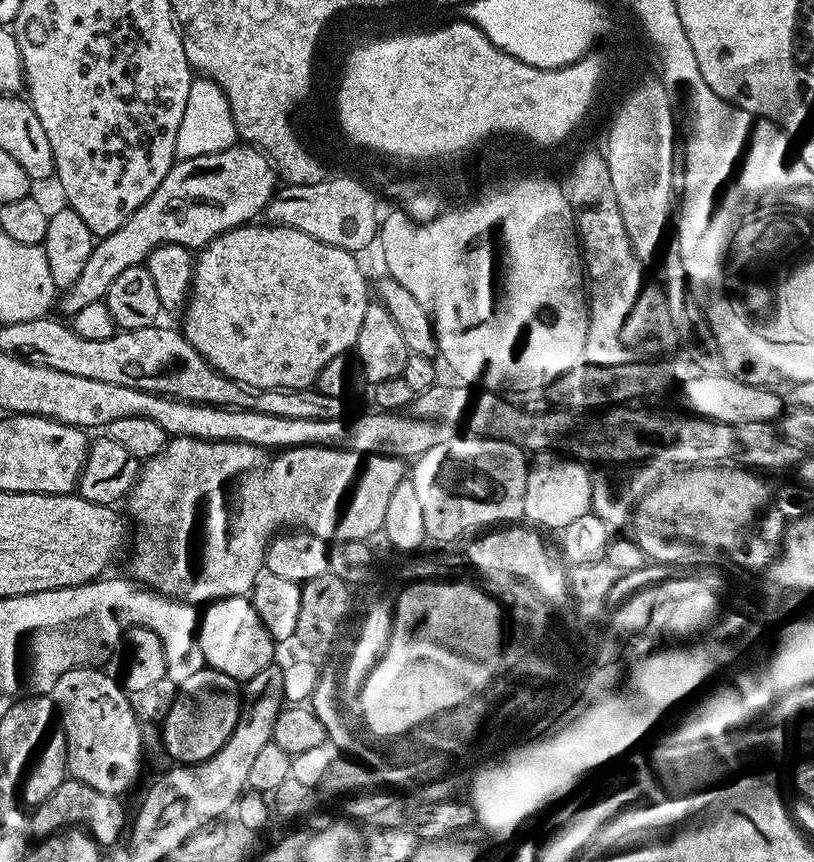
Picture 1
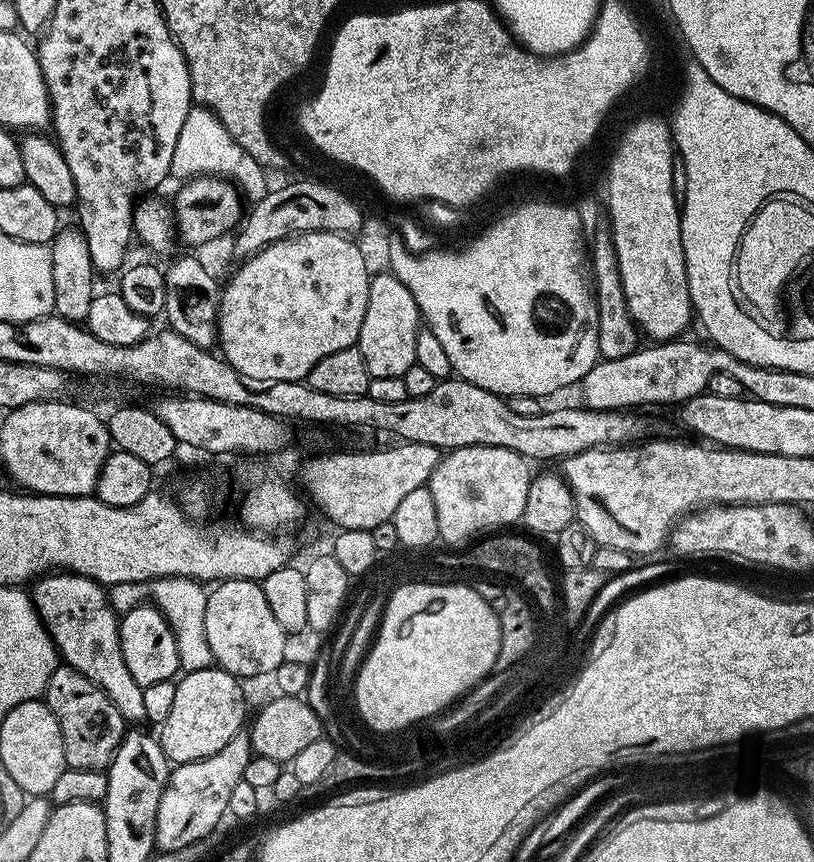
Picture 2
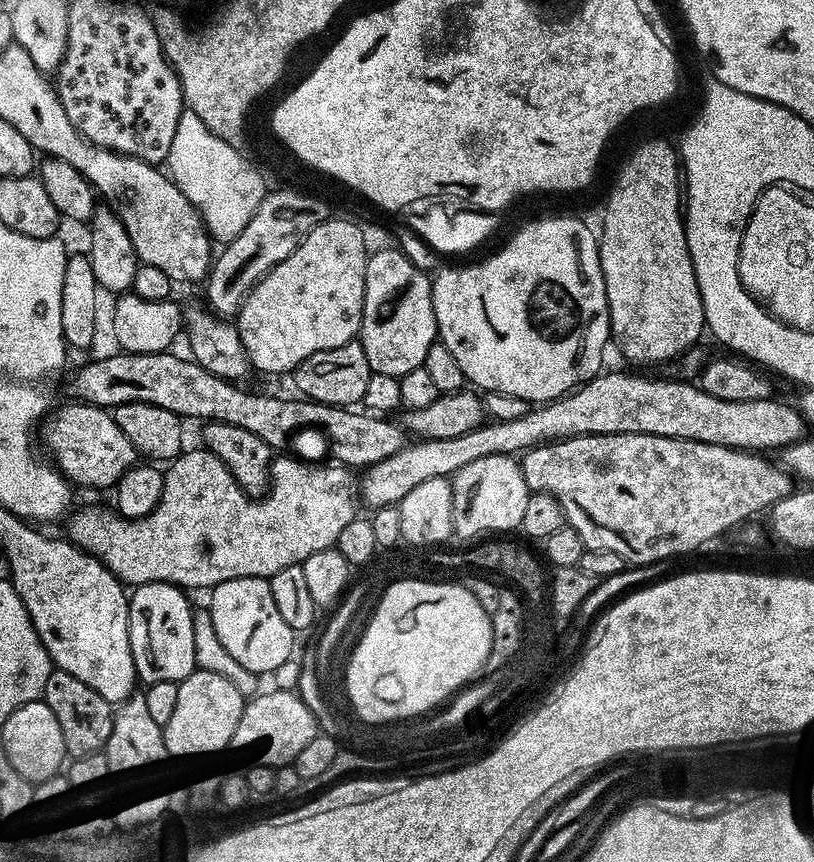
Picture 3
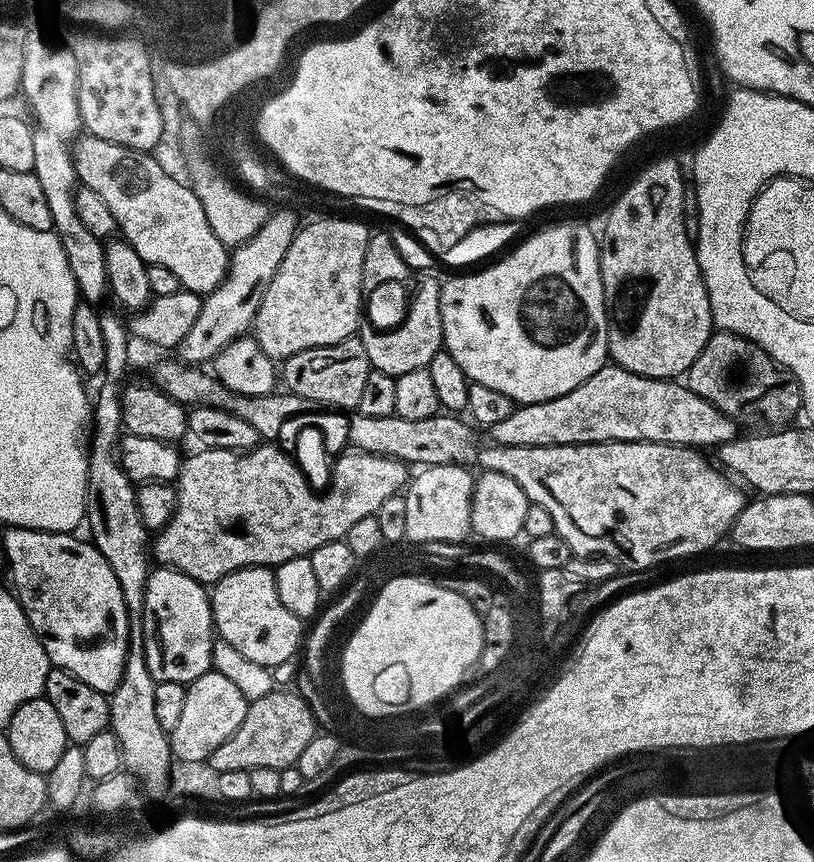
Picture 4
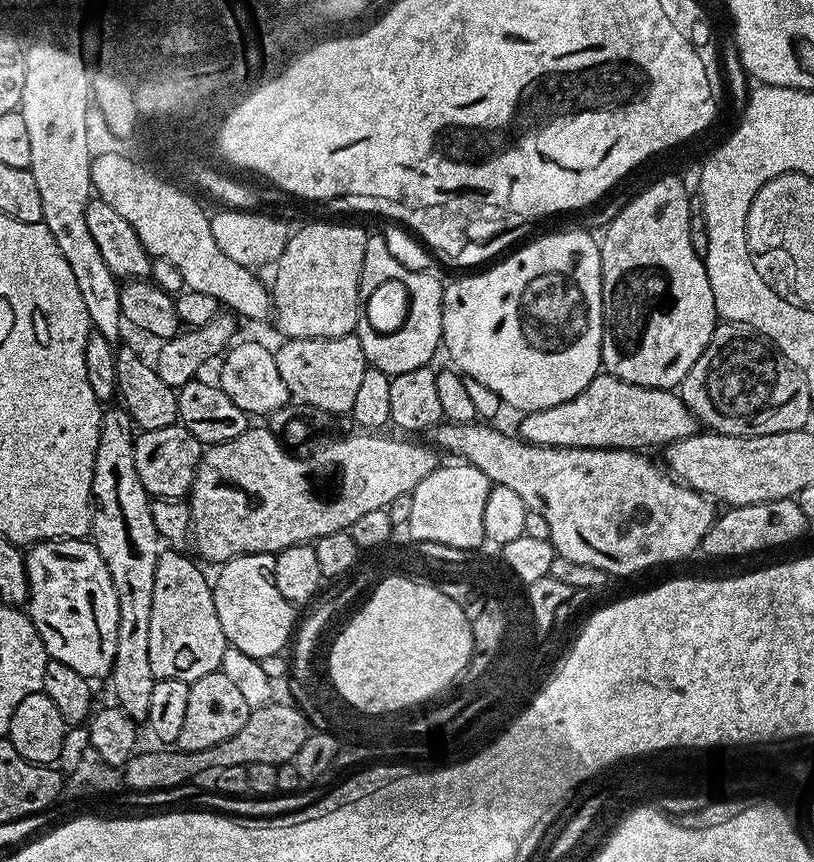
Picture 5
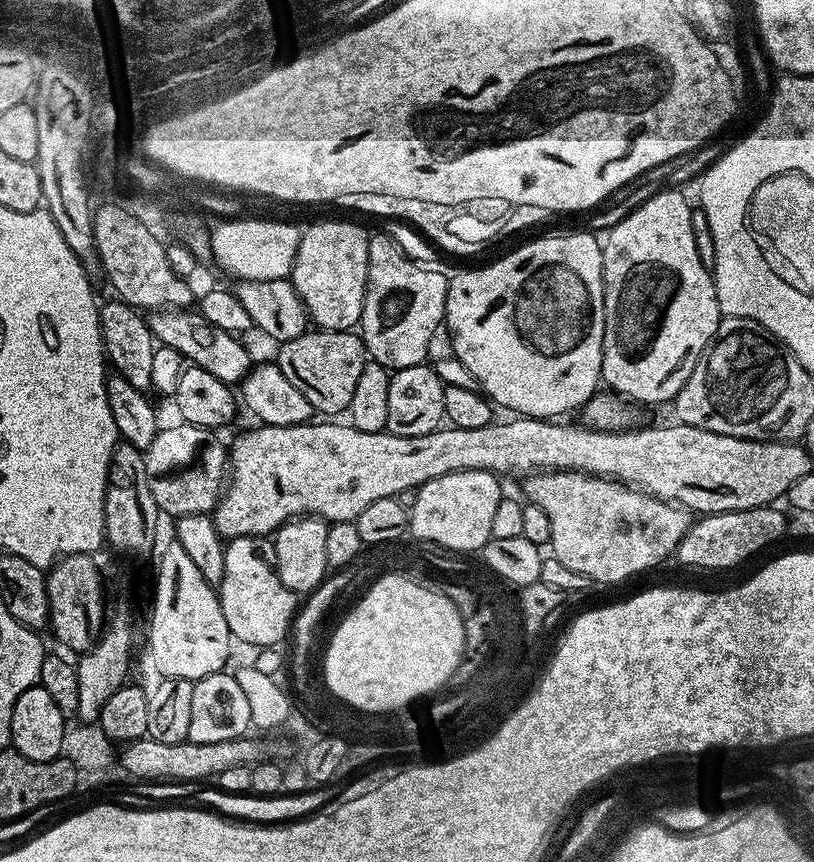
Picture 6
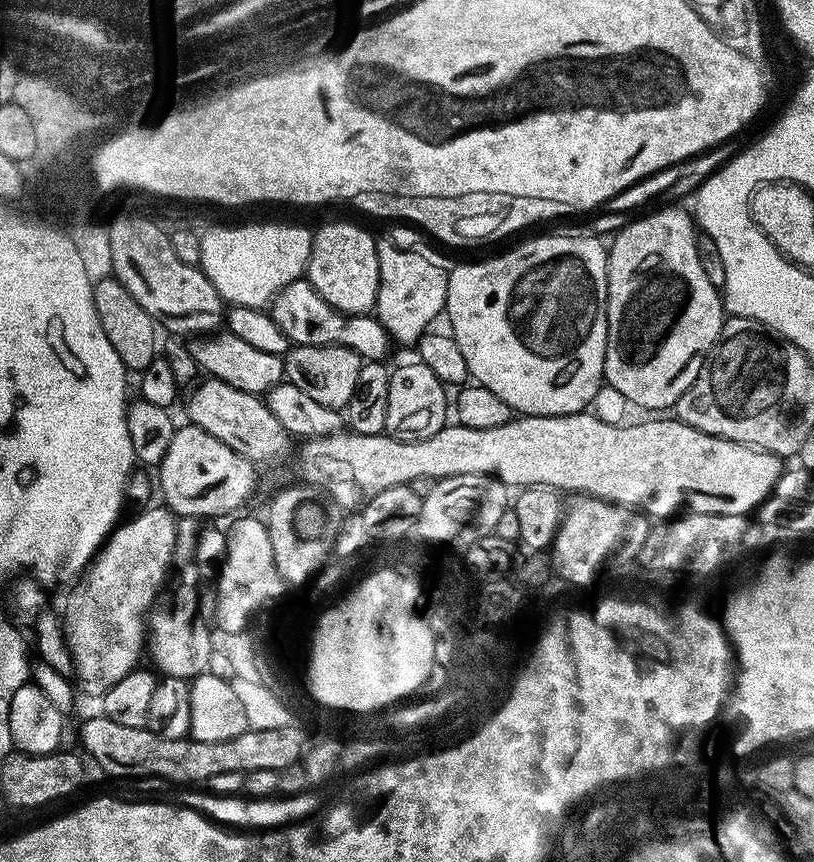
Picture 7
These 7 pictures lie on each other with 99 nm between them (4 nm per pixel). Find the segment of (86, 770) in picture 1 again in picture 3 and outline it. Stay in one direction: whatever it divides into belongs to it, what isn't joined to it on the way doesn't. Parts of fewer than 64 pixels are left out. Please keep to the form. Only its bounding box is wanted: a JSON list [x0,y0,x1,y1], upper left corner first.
[42,667,114,757]

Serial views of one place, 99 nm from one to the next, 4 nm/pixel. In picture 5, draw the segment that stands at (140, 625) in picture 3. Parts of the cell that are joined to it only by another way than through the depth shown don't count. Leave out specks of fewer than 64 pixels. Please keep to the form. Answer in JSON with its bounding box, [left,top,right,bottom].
[150,550,230,685]

